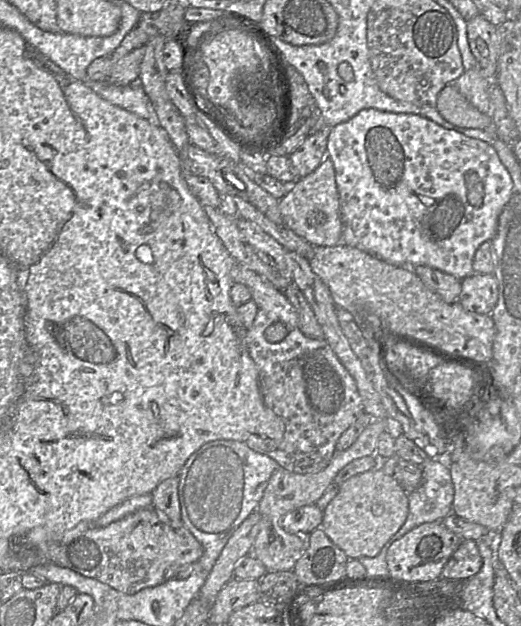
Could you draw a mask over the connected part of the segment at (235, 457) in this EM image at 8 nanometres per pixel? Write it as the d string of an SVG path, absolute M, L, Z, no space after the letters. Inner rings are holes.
M214 440L202 445L185 462L178 473L178 497L181 521L203 547L202 556L196 561L197 569L185 582L175 585L176 589L188 591L200 579L202 571L210 572L220 552L233 532L256 511L273 472L280 465L267 455L249 448L244 442L235 440Z

